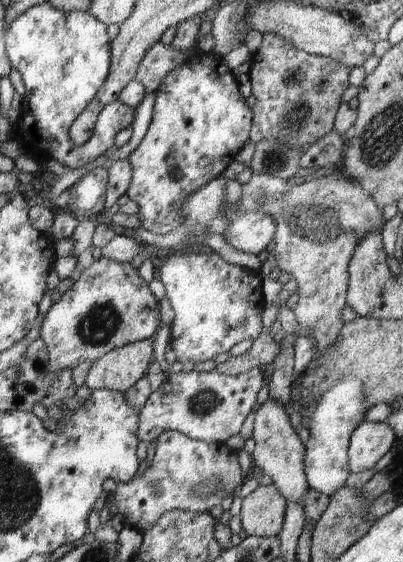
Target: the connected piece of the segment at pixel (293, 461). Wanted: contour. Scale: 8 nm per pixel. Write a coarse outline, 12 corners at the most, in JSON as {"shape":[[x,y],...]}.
{"shape":[[280,402],[255,413],[255,473],[287,502],[309,488],[305,446]]}

